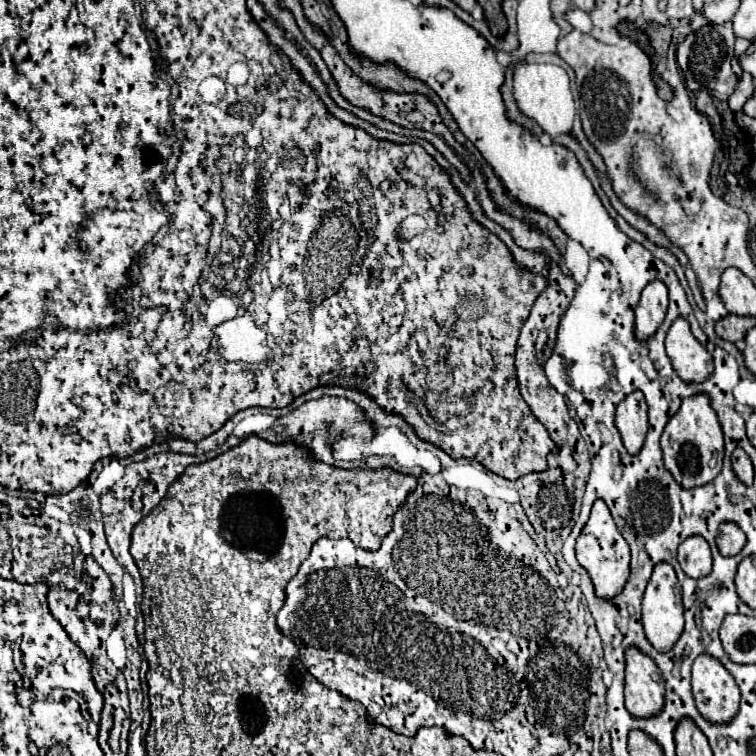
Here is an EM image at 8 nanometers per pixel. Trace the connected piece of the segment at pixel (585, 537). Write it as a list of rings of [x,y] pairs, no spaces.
[[[597,500],[593,504],[589,522],[581,530],[575,550],[577,550],[575,554],[577,554],[579,564],[589,572],[589,576],[593,580],[595,596],[601,598],[601,600],[617,598],[623,592],[623,588],[625,588],[625,584],[629,580],[629,572],[631,572],[631,568],[629,568],[629,544],[625,542],[625,538],[617,530],[605,502]]]

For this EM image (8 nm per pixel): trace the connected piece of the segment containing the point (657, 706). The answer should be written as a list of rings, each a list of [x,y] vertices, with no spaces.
[[[637,648],[625,652],[625,708],[635,718],[659,716],[665,704],[665,680],[655,662]]]

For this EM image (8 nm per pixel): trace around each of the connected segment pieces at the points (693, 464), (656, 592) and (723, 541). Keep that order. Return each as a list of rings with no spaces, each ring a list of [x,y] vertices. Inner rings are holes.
[[[697,394],[681,402],[679,412],[667,422],[663,430],[661,450],[665,468],[671,472],[675,482],[685,490],[709,484],[719,474],[723,458],[723,432],[717,414],[709,406],[709,398],[705,394]],[[713,460],[717,462],[715,466],[711,464]]]
[[[661,562],[653,568],[653,576],[647,584],[645,596],[643,596],[643,628],[645,636],[651,642],[651,646],[657,652],[669,652],[675,642],[683,634],[683,604],[681,604],[681,586],[677,582],[673,566],[667,562]]]
[[[723,522],[719,526],[719,536],[717,536],[717,548],[721,556],[737,556],[745,546],[745,534],[743,530],[733,524],[733,522]]]

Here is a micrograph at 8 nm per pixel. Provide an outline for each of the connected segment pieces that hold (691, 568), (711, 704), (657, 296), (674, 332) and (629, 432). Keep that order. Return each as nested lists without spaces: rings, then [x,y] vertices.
[[[691,536],[681,542],[677,560],[689,578],[705,578],[711,572],[711,550],[701,536]]]
[[[711,656],[693,662],[693,698],[701,716],[713,724],[729,724],[739,710],[739,686],[733,676]]]
[[[653,280],[645,286],[641,300],[635,308],[635,340],[647,342],[663,324],[667,312],[667,288],[663,282]]]
[[[677,318],[669,328],[665,348],[673,370],[683,382],[699,384],[713,374],[711,354],[693,338],[689,322],[685,322],[683,318]]]
[[[633,392],[625,396],[625,400],[617,406],[615,426],[623,438],[623,444],[631,456],[639,454],[643,448],[649,424],[647,424],[647,404],[641,392]]]

